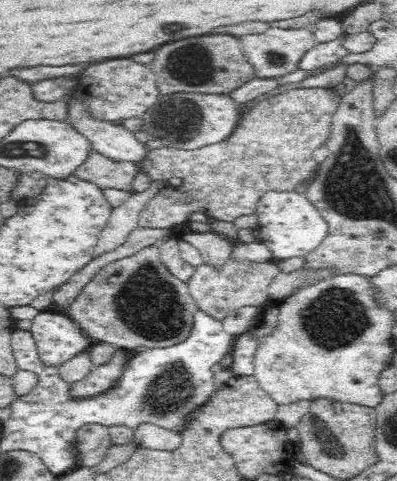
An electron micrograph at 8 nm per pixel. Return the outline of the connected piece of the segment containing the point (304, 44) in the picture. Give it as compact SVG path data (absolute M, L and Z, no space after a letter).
M269 28L263 34L253 34L253 36L245 36L243 38L243 49L249 57L253 66L255 66L256 77L269 78L269 76L283 76L297 69L298 60L309 50L315 46L318 40L309 28L287 28L279 30L279 28Z

